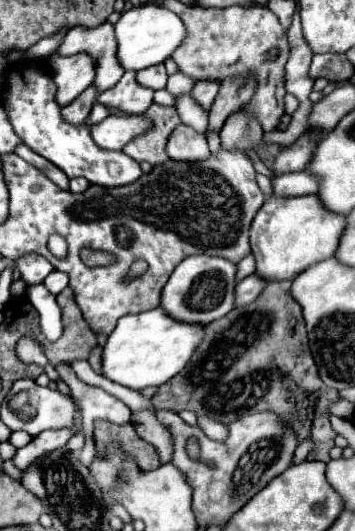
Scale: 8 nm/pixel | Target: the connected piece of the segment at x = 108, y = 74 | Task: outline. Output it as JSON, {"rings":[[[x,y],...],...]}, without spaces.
{"rings":[[[109,22],[99,24],[97,28],[81,28],[75,26],[67,32],[57,54],[75,56],[85,52],[95,62],[95,80],[93,86],[97,92],[105,92],[113,88],[123,76],[123,68],[117,64],[117,42],[113,36],[113,26]]]}

